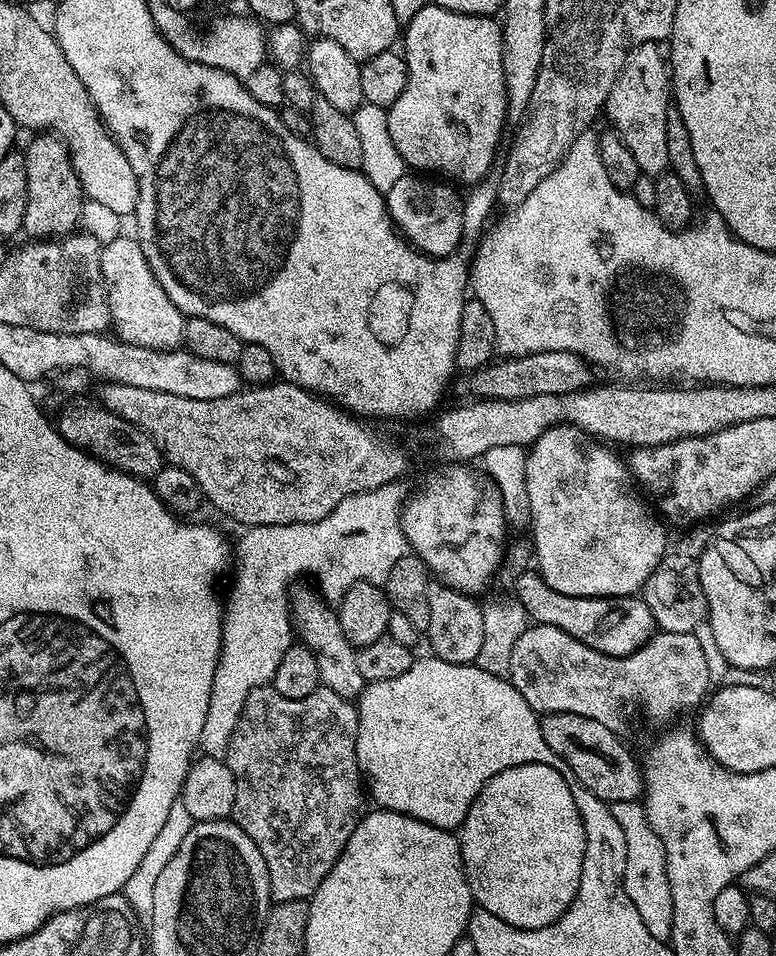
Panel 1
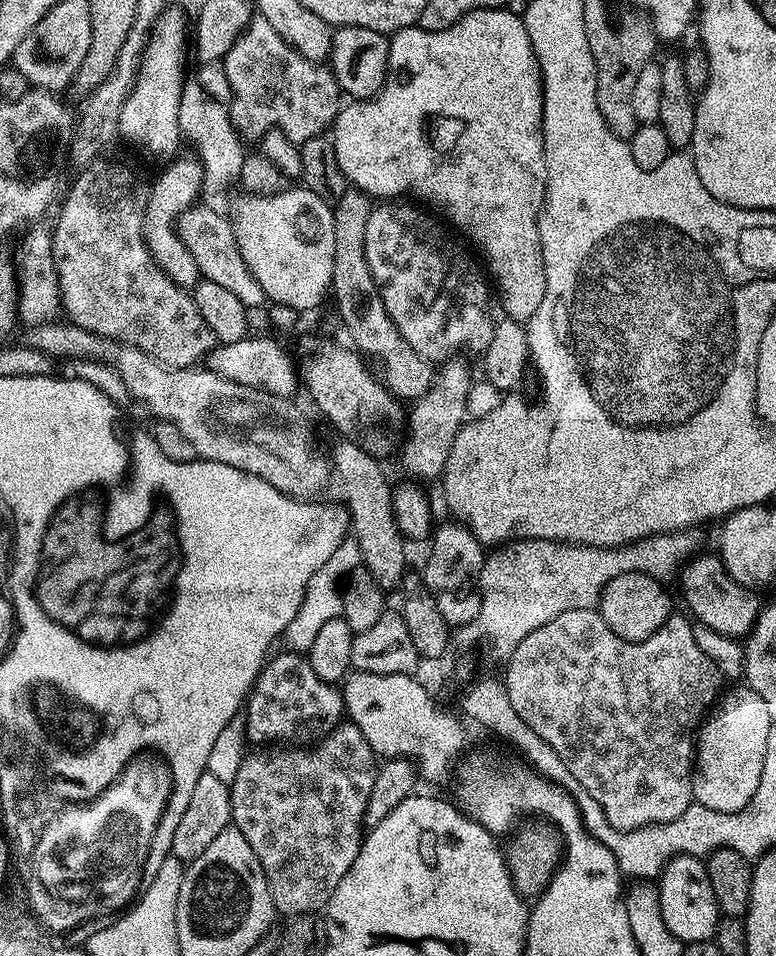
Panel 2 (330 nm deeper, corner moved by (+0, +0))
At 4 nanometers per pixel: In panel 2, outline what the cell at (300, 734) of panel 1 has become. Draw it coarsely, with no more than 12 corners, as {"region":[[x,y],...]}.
{"region":[[340,722],[230,785],[284,918],[327,909],[378,757]]}

